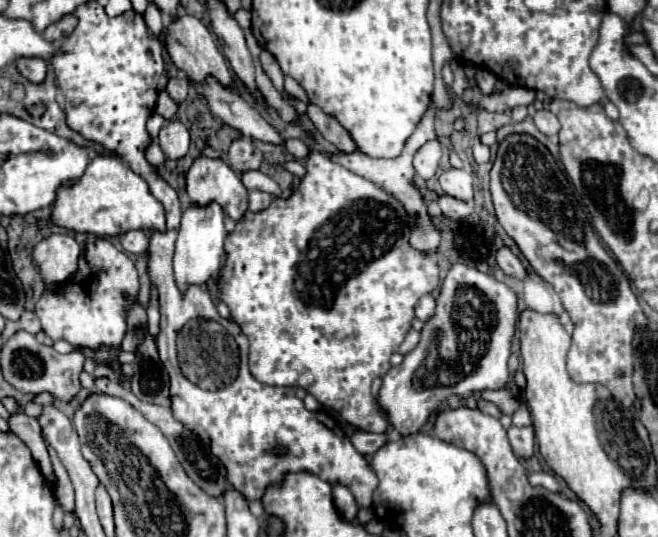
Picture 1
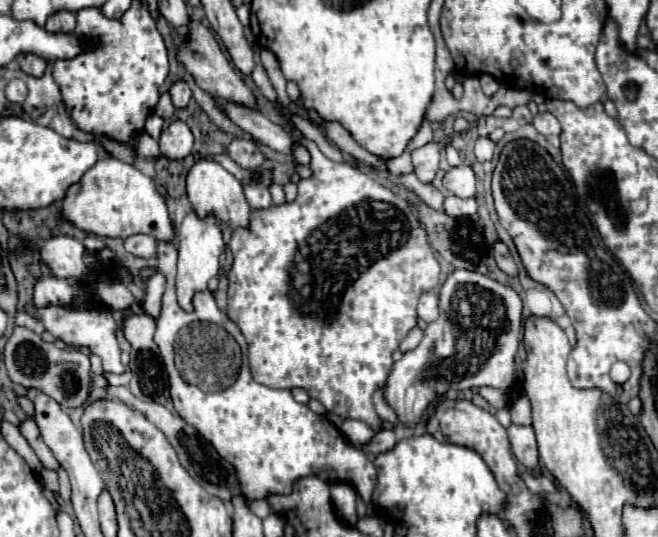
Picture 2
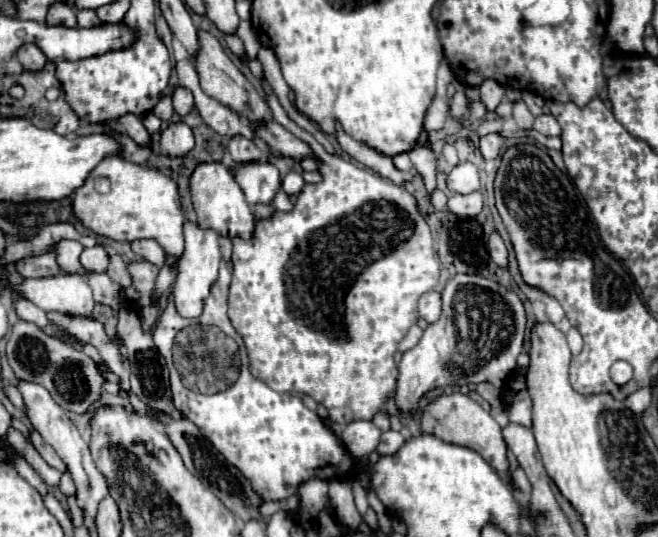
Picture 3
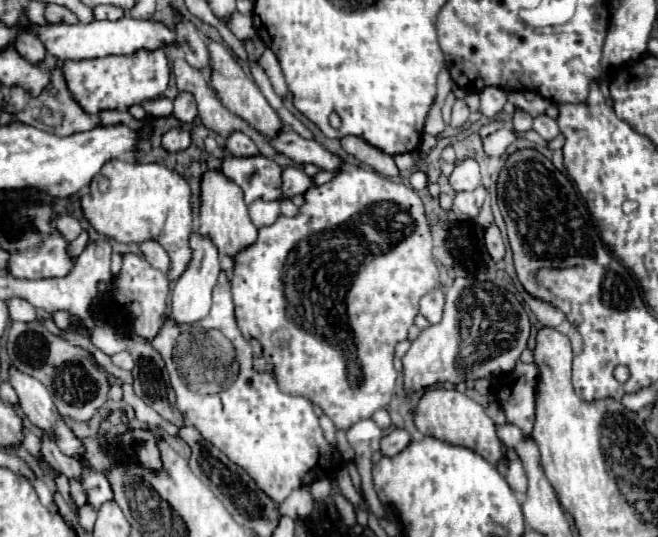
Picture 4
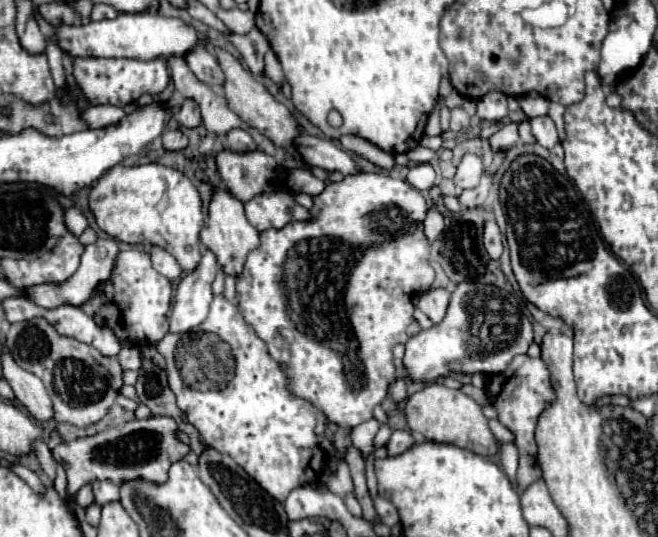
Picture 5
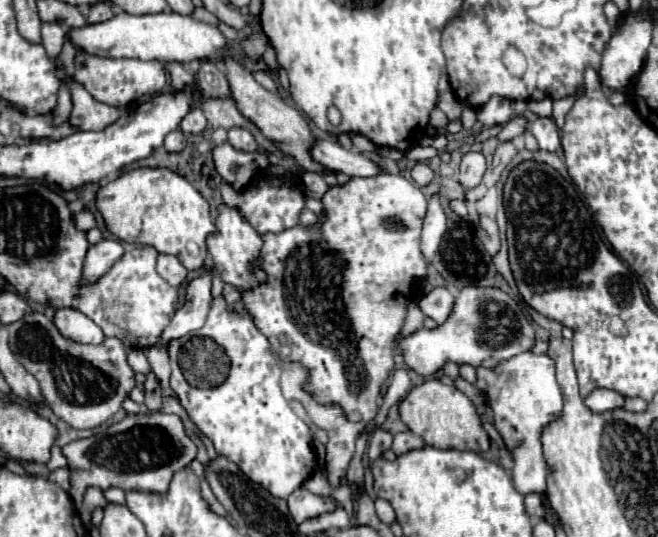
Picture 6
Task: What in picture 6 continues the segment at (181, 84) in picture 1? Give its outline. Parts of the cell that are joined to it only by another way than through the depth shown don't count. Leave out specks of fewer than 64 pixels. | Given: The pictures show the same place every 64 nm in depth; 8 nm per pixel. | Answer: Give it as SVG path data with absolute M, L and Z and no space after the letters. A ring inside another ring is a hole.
M196 104L196 108L192 108L192 112L188 112L188 116L184 116L184 120L180 122L180 130L184 134L200 134L204 128L206 128L206 118L200 106Z

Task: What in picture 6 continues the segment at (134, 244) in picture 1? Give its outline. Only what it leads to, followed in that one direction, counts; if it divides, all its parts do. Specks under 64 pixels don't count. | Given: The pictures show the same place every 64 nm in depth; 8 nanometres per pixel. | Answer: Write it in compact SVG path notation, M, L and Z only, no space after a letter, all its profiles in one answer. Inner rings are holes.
M158 254L158 262L156 262L156 270L158 274L174 288L180 288L182 284L186 284L188 280L188 270L180 264L180 260L176 256L168 256L168 254Z

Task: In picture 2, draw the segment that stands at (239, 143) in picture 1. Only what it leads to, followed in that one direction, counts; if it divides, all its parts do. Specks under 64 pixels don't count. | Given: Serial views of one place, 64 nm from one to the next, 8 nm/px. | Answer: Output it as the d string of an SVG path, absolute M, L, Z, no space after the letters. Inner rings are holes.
M234 138L228 146L228 156L240 166L240 168L248 168L248 170L258 170L264 162L264 154L258 150L254 140L246 140L246 138Z

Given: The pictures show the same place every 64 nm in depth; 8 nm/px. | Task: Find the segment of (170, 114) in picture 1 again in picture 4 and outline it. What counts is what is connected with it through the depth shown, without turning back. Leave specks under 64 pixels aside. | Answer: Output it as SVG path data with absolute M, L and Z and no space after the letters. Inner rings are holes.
M156 98L156 100L146 100L142 102L142 108L146 114L154 118L168 118L172 114L172 100L170 98Z

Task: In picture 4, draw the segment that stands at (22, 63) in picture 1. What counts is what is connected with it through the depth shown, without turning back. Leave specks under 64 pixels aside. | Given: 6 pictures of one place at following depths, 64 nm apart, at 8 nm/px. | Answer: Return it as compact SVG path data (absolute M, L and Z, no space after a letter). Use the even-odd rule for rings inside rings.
M20 32L14 48L30 64L38 64L38 62L42 62L46 58L46 48L40 42L40 38L34 36L34 34L28 34L28 32Z

